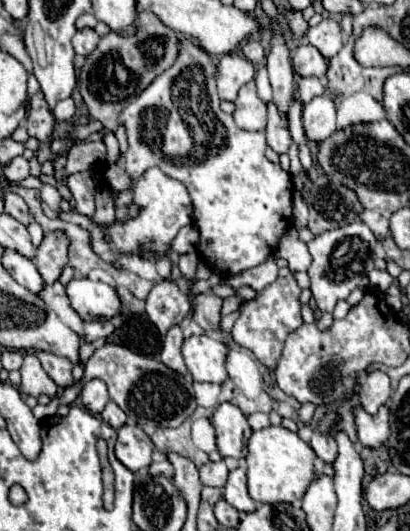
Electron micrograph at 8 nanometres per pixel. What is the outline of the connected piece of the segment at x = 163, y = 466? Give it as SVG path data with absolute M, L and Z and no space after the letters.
M160 460L160 462L152 462L150 464L150 474L162 474L162 476L166 476L166 478L172 478L172 474L174 474L174 470L172 470L172 466L170 466L170 462L168 460Z

